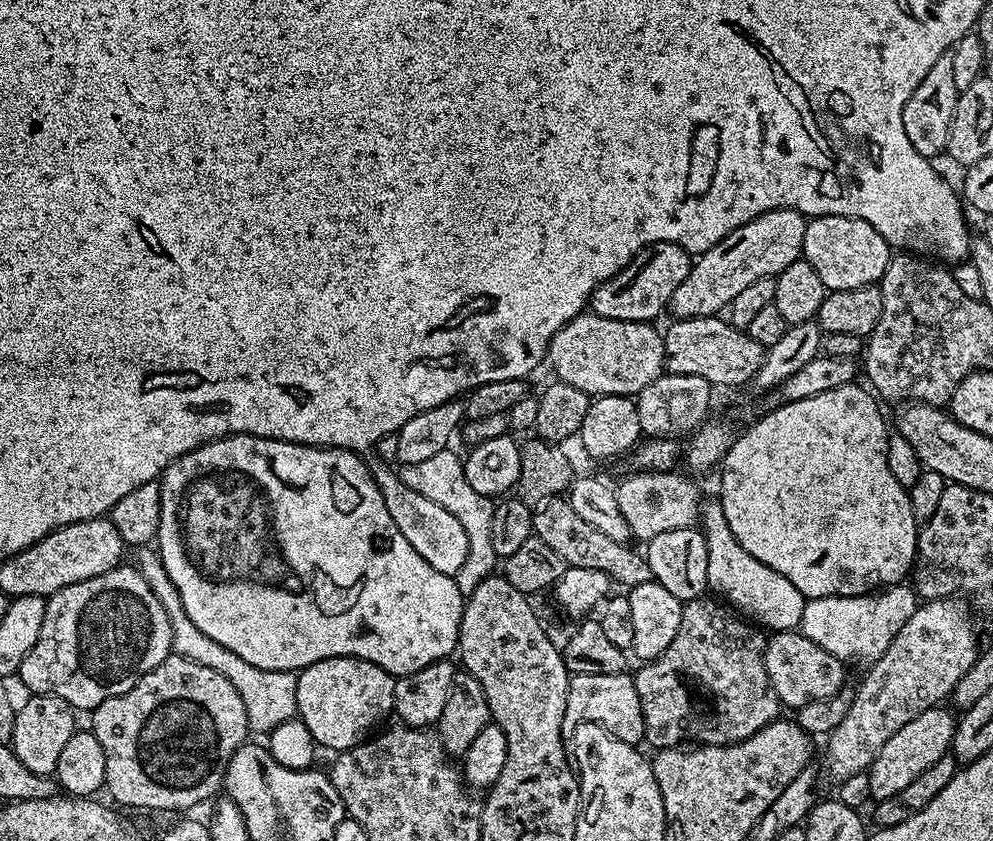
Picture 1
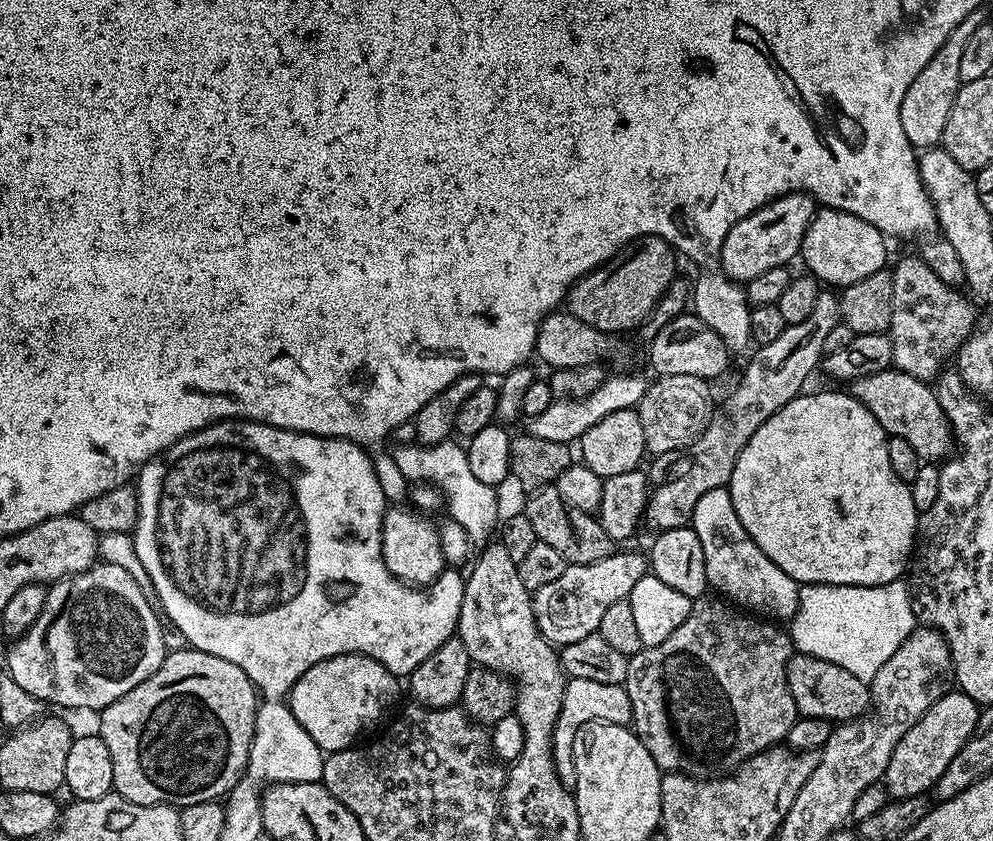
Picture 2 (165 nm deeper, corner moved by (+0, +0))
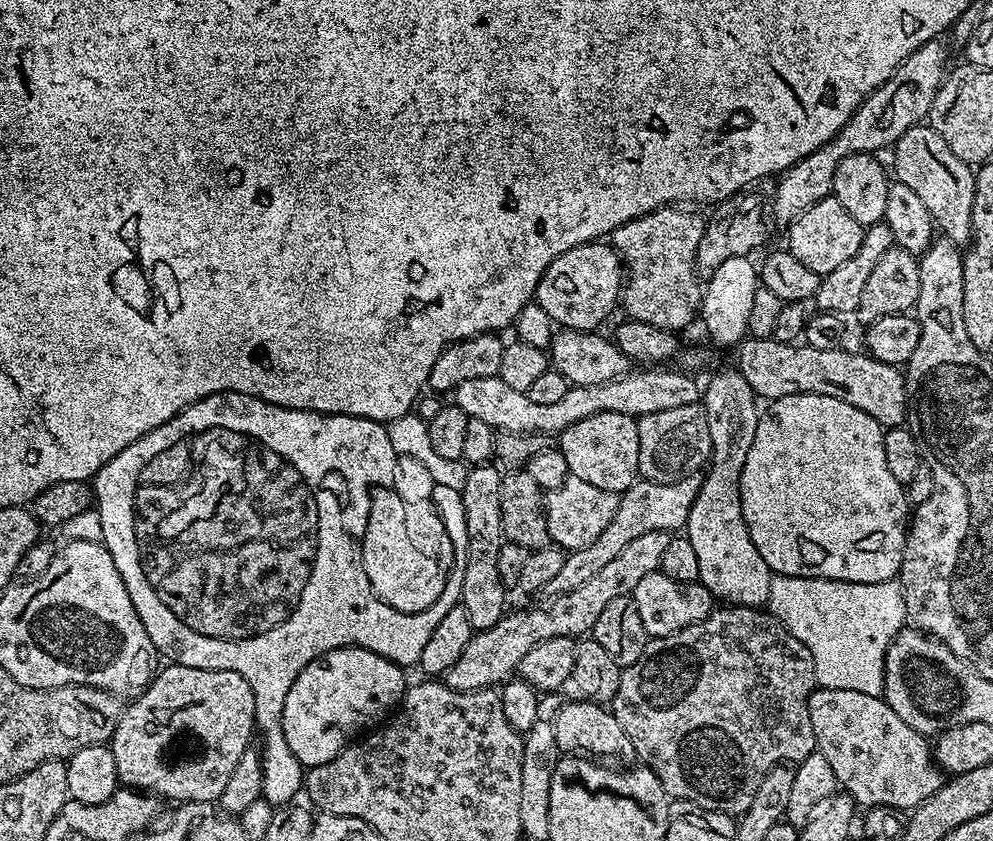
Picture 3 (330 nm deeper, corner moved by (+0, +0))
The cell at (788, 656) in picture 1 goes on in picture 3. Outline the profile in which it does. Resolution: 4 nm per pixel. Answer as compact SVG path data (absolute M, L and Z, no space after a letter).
M813 687L810 698L808 699L808 709L810 710L810 726L814 726L814 738L816 739L816 751L821 752L823 756L830 762L830 767L836 775L837 785L851 796L857 805L871 806L874 804L882 804L884 806L894 806L901 810L911 810L917 808L926 798L930 798L930 794L934 794L940 789L942 783L941 769L930 763L930 746L924 742L925 737L921 733L916 732L906 722L902 722L902 718L898 718L898 714L894 714L894 710L885 700L878 696L870 694L861 694L858 690L838 690L834 688Z

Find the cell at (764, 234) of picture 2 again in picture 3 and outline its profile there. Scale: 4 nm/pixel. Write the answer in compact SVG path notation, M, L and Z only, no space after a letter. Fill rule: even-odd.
M943 39L926 42L898 66L898 70L880 88L874 89L865 97L860 109L850 117L845 126L828 144L824 144L806 158L799 160L795 168L789 168L779 177L780 185L772 196L772 216L781 226L787 226L797 220L810 206L833 195L832 183L838 169L847 158L857 154L872 154L879 148L895 145L906 134L906 130L917 127L927 117L942 83L944 64ZM921 119L921 120L920 120ZM856 152L856 153L855 153ZM844 160L844 161L843 161Z

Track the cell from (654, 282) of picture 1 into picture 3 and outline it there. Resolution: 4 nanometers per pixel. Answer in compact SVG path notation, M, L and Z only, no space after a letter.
M593 242L584 244L581 248L570 250L550 264L542 274L542 278L536 287L534 302L549 315L553 325L573 332L596 332L599 324L611 314L617 311L622 300L622 285L626 280L626 268L622 263L622 257L615 247L608 242Z

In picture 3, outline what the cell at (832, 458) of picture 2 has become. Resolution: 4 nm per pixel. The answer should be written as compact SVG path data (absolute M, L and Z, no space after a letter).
M794 394L771 401L763 409L755 431L754 442L750 445L746 462L740 469L738 477L740 486L741 510L745 518L746 529L750 539L757 547L758 554L765 559L773 573L782 576L805 576L815 580L841 580L855 584L873 584L896 580L900 575L902 554L908 537L910 523L910 505L905 485L894 479L894 474L886 470L886 446L884 445L884 429L870 414L858 410L858 406L850 406L850 402L842 402L838 398L826 398L822 394Z

